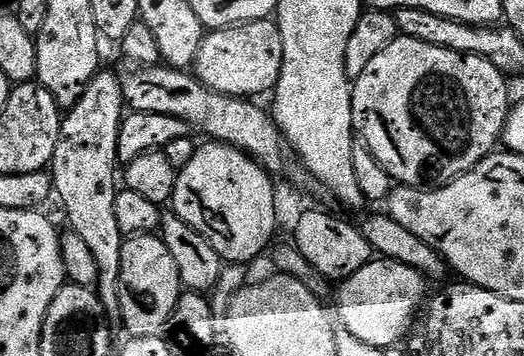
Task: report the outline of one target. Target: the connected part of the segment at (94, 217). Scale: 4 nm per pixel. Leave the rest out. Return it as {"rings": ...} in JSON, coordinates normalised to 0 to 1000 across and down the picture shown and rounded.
{"rings":[[[202,194],[189,197],[160,272],[143,301],[124,315],[115,396],[107,396],[107,430],[94,466],[99,483],[99,537],[126,590],[132,646],[149,660],[153,677],[168,688],[176,722],[183,722],[187,843],[198,857],[202,893],[212,902],[231,899],[233,890],[229,711],[237,663],[221,621],[221,553],[229,534],[225,388],[235,331],[233,222]]]}

